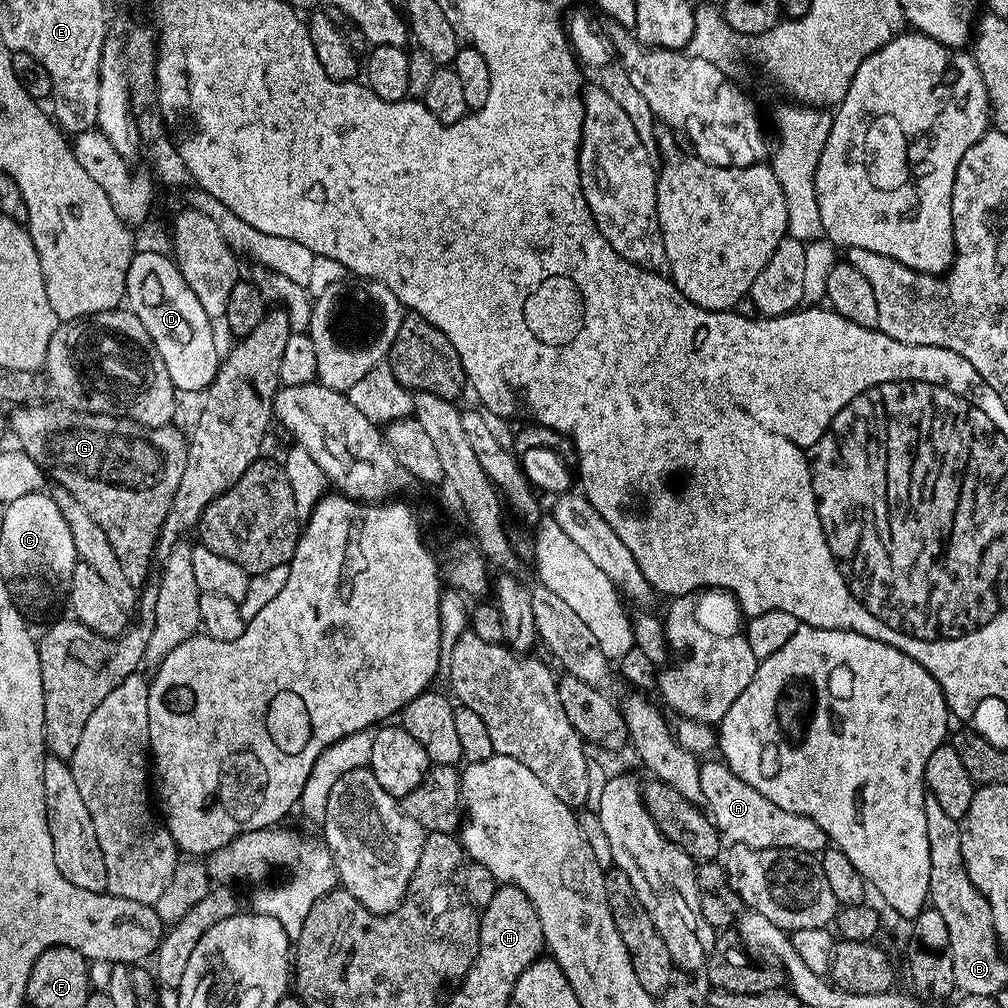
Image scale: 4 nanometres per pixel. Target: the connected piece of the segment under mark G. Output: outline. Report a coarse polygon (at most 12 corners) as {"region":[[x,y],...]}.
{"region":[[20,406],[10,432],[106,530],[133,586],[188,442],[110,412]]}

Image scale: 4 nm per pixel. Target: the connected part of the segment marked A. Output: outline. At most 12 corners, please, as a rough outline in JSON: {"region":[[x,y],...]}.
{"region":[[719,759],[701,763],[721,837],[823,853],[818,822],[758,794]]}

